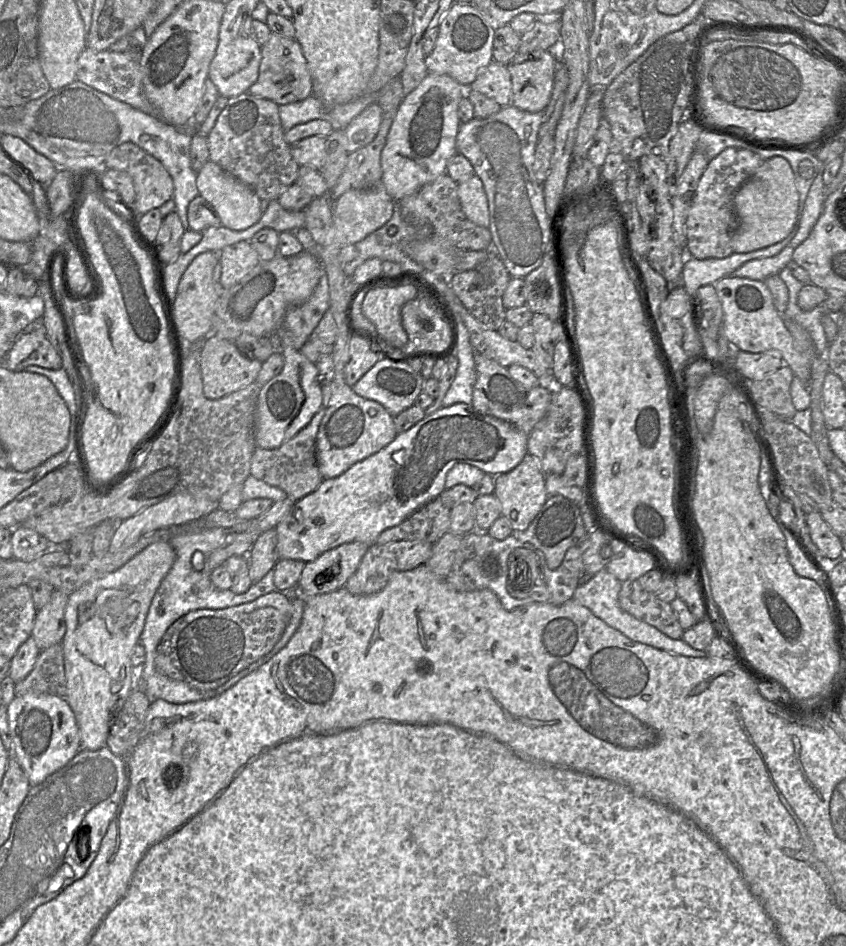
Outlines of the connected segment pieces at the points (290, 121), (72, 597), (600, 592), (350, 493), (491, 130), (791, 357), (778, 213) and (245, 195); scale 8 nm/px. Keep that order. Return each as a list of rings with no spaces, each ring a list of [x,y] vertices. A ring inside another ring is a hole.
[[[310,95],[304,100],[279,105],[278,111],[284,131],[296,125],[307,123],[315,119],[323,119],[326,107],[314,96]]]
[[[169,542],[152,543],[118,569],[84,584],[68,596],[66,632],[61,642],[66,675],[65,700],[75,715],[81,749],[95,751],[106,746],[112,720],[122,702],[138,684],[138,670],[131,662],[132,652],[139,643],[151,599],[175,558],[175,551]]]
[[[604,568],[594,574],[586,583],[580,584],[576,588],[572,599],[580,605],[588,608],[597,618],[601,619],[608,626],[618,630],[632,641],[687,657],[708,656],[706,651],[696,650],[682,639],[672,639],[660,632],[657,628],[622,610],[618,602],[621,583],[622,582]]]
[[[456,403],[448,407],[441,407],[432,414],[426,415],[409,430],[399,433],[390,444],[377,453],[355,463],[348,470],[337,477],[323,479],[315,491],[295,501],[289,512],[284,515],[275,526],[275,530],[277,532],[276,549],[278,559],[300,559],[303,560],[303,562],[309,562],[315,560],[325,551],[344,543],[362,542],[367,545],[372,545],[376,543],[378,536],[385,529],[400,524],[423,505],[438,497],[446,489],[445,480],[447,473],[457,463],[466,463],[479,468],[485,474],[498,476],[511,471],[522,461],[524,456],[528,453],[527,442],[528,435],[515,425],[486,414],[482,414],[476,411],[472,404]]]
[[[513,105],[505,106],[500,109],[499,112],[486,117],[486,118],[472,118],[469,122],[461,124],[456,137],[456,150],[458,153],[464,155],[471,165],[473,166],[474,173],[477,175],[483,183],[485,193],[488,200],[488,209],[490,216],[489,231],[492,240],[492,250],[490,253],[496,253],[496,255],[503,261],[509,275],[511,278],[525,278],[530,272],[535,270],[542,263],[544,254],[549,249],[549,219],[545,208],[543,184],[539,184],[535,180],[533,173],[533,162],[534,162],[534,152],[536,144],[538,142],[538,131],[543,122],[543,112],[529,113],[516,108]]]
[[[730,274],[711,285],[722,304],[724,335],[728,341],[739,350],[751,353],[780,351],[784,364],[791,368],[794,376],[807,383],[810,378],[811,360],[795,348],[795,341],[786,327],[786,320],[775,308],[765,282]]]
[[[780,156],[764,160],[734,196],[738,228],[731,239],[734,253],[747,253],[780,242],[792,230],[797,216],[799,194],[789,162]]]
[[[209,160],[197,173],[196,186],[199,195],[212,205],[221,221],[221,225],[226,228],[245,230],[257,223],[263,214],[260,208],[261,199],[255,191],[226,172],[215,162]]]

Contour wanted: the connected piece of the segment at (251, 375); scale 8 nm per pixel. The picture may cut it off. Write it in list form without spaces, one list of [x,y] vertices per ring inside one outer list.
[[[210,333],[204,340],[200,351],[200,368],[203,392],[208,399],[220,399],[256,381],[262,363],[243,355],[234,341],[222,339]]]

